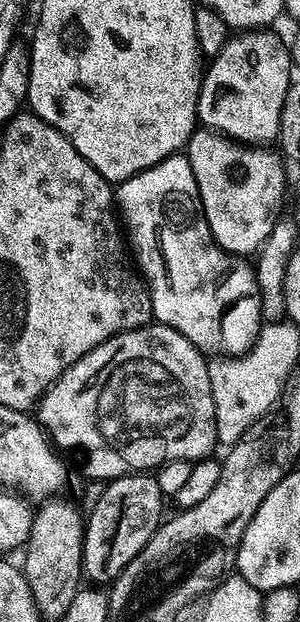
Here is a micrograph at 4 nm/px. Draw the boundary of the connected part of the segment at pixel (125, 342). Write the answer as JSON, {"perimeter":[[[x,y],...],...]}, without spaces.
{"perimeter":[[[160,324],[138,326],[135,330],[123,330],[114,338],[108,338],[106,342],[84,354],[78,362],[72,362],[59,375],[56,382],[41,395],[39,405],[35,410],[35,417],[58,451],[66,452],[65,450],[70,450],[75,461],[85,462],[85,474],[89,478],[105,478],[104,480],[120,478],[123,473],[121,462],[125,465],[124,469],[129,472],[153,472],[156,471],[157,467],[171,460],[208,458],[214,453],[213,446],[218,445],[217,429],[215,428],[215,400],[211,392],[209,362],[206,355],[195,349],[191,340],[187,340],[182,334],[175,332],[175,328]]]}

